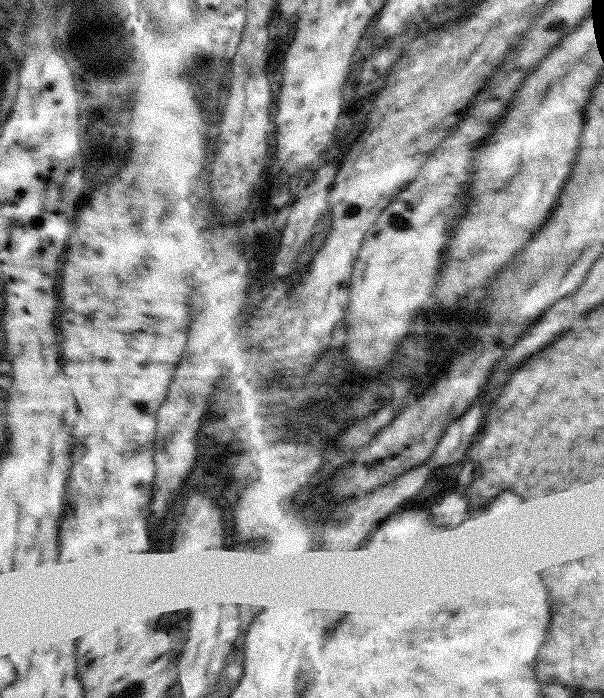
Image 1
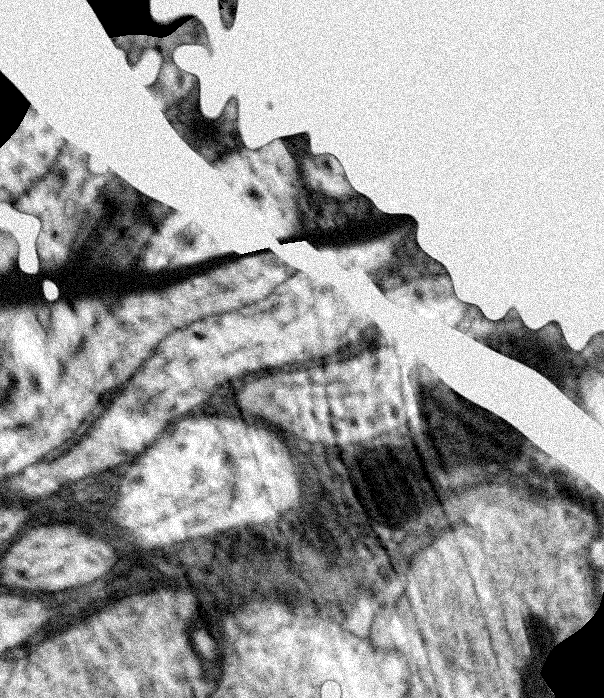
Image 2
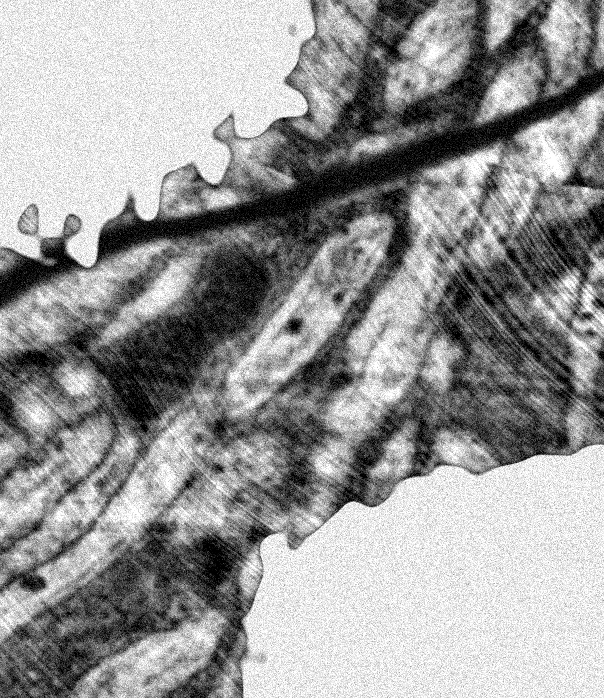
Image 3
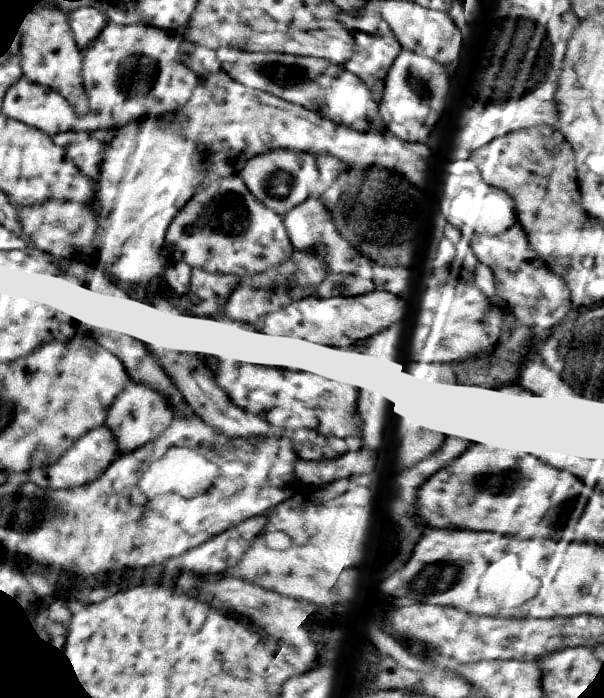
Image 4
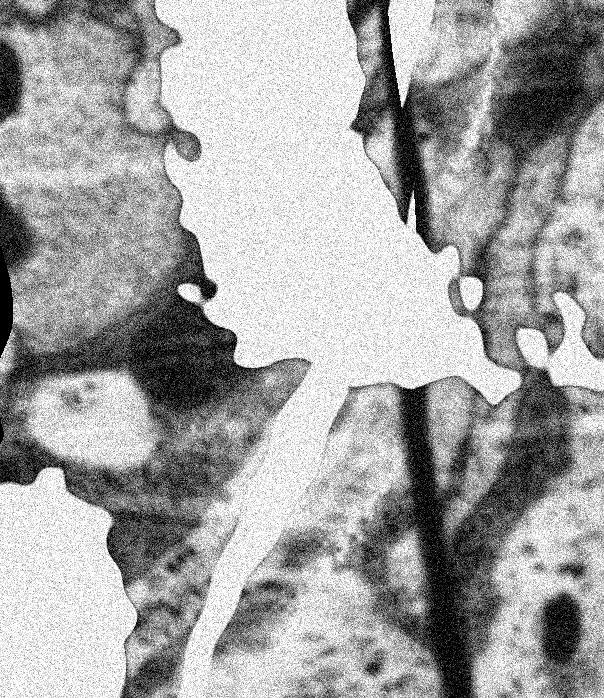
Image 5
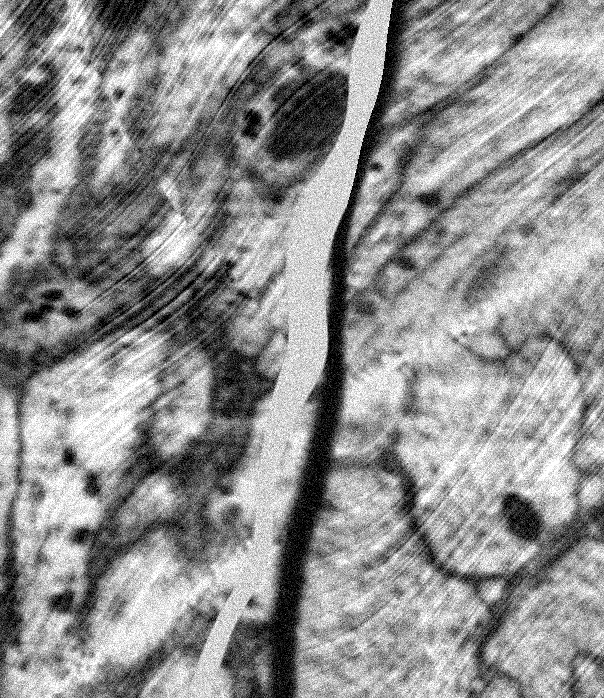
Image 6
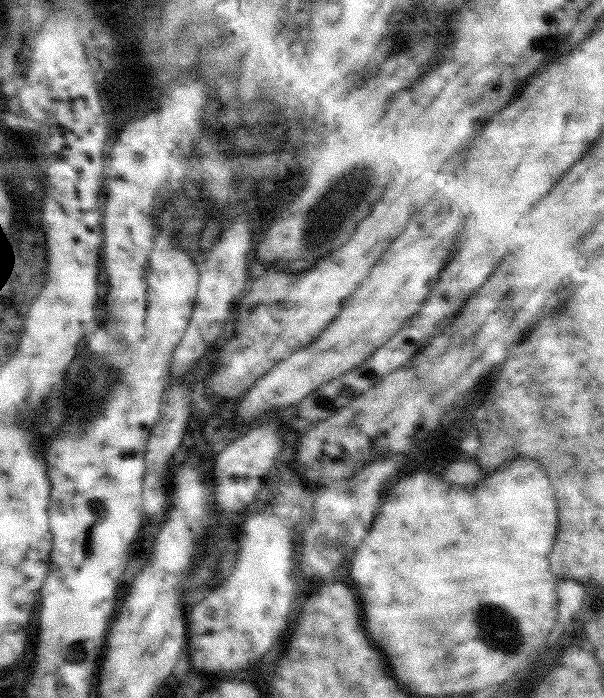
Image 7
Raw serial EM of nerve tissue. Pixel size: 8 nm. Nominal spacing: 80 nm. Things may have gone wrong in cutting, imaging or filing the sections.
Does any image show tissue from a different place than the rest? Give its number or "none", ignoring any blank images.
4

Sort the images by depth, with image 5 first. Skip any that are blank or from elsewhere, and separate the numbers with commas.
5, 2, 3, 1, 7, 6

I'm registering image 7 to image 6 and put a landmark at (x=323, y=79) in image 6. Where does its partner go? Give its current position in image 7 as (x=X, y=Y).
(x=346, y=175)

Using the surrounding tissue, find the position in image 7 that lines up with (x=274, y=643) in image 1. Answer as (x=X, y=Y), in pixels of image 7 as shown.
(x=269, y=540)

